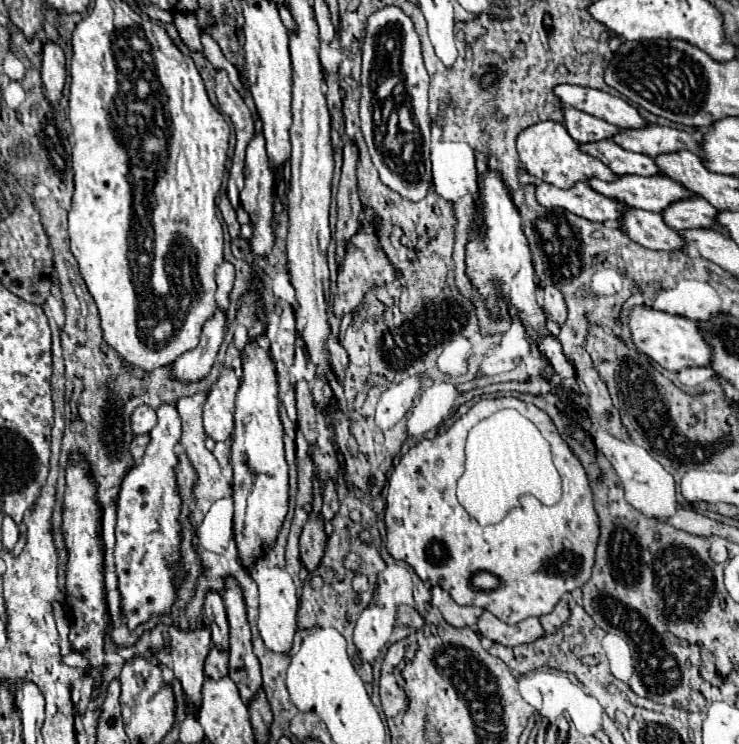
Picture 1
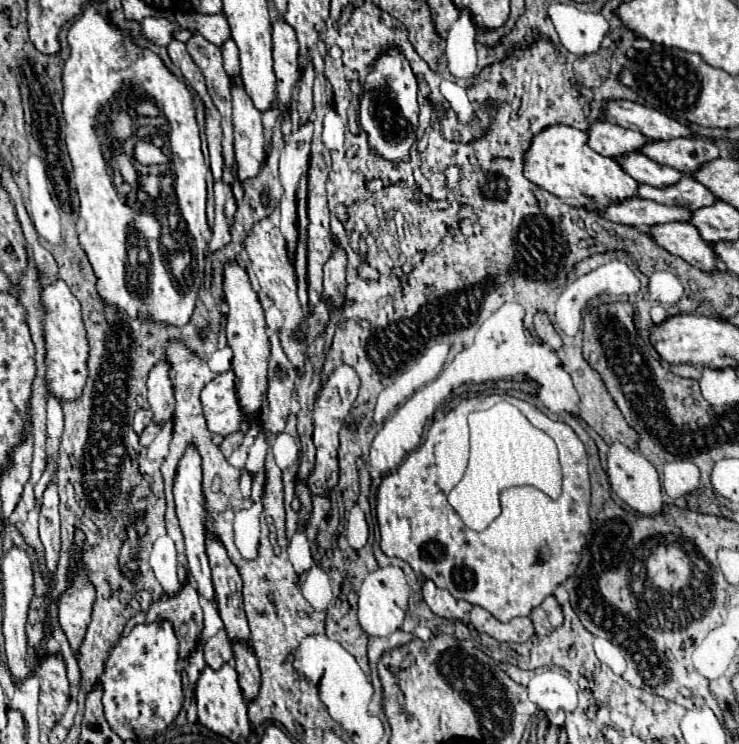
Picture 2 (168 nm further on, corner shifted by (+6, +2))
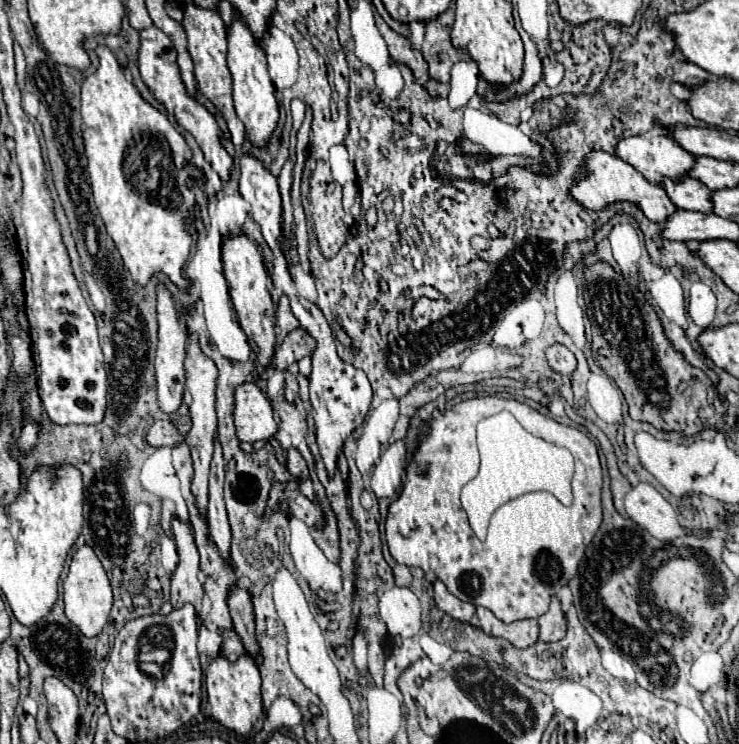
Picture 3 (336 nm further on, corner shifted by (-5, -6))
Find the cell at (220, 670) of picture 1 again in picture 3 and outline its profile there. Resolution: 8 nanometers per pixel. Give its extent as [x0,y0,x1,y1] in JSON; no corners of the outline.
[221,629,245,661]

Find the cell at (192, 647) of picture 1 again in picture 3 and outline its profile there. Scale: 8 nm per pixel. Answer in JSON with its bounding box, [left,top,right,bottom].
[171,517,203,613]

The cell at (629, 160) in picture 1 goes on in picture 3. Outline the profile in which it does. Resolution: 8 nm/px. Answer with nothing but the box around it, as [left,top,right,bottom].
[661,177,713,213]

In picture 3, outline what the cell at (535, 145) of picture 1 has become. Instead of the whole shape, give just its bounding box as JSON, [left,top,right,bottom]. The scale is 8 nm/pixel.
[571,151,677,223]

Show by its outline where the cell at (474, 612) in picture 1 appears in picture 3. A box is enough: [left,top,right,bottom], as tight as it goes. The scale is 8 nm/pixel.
[433,579,475,623]

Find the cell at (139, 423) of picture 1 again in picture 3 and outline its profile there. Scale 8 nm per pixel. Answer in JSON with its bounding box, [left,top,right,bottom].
[145,421,185,447]

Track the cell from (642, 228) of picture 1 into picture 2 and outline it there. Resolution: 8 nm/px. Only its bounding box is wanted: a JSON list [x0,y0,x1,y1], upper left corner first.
[646,221,716,271]

